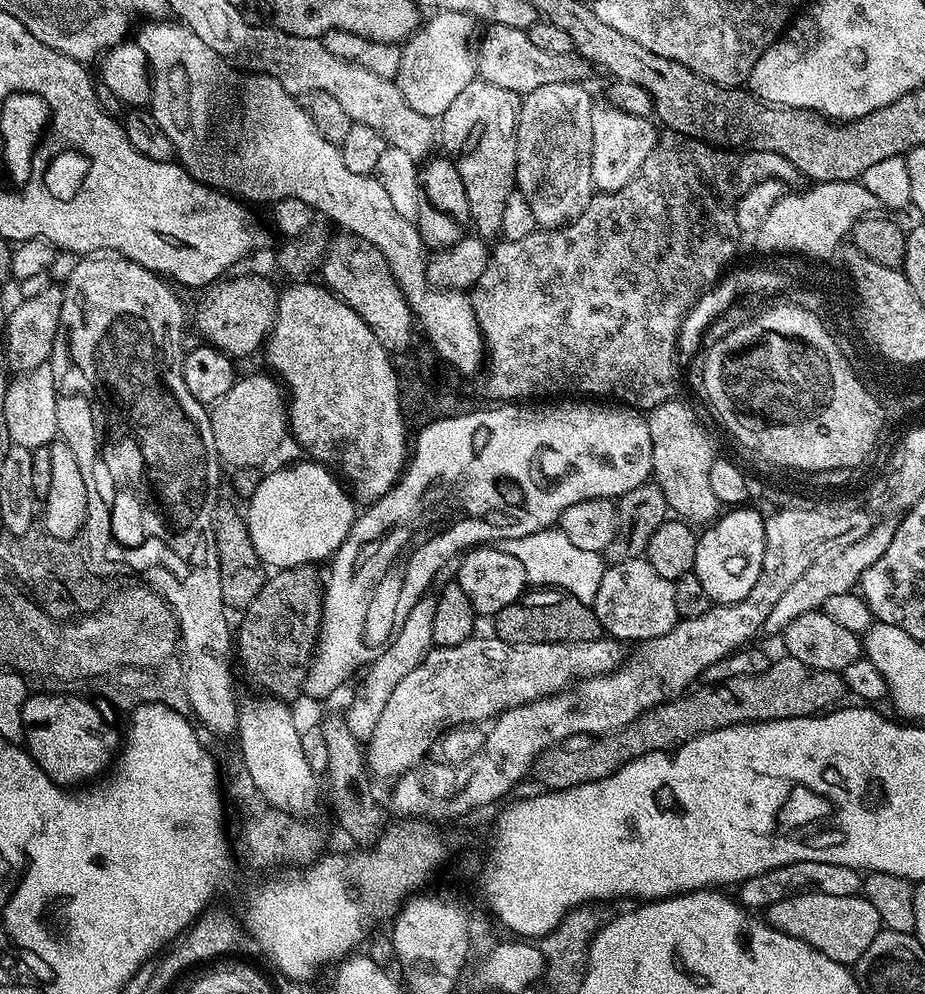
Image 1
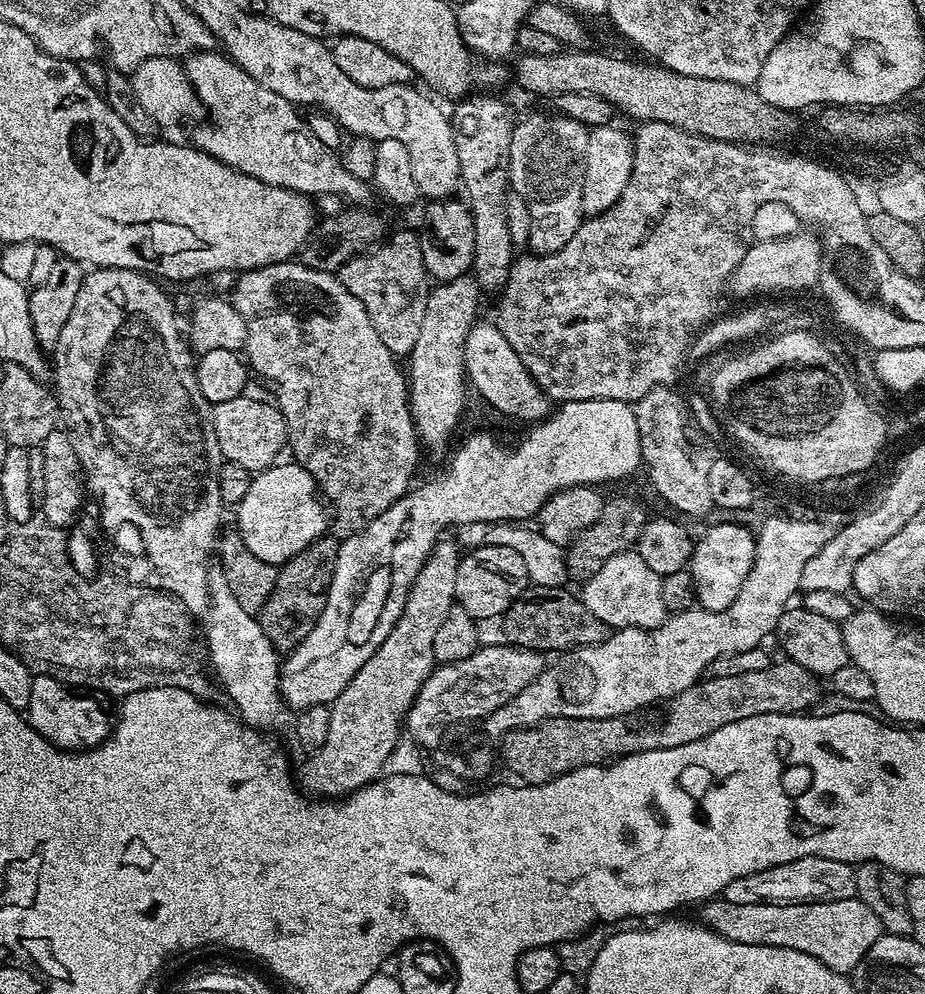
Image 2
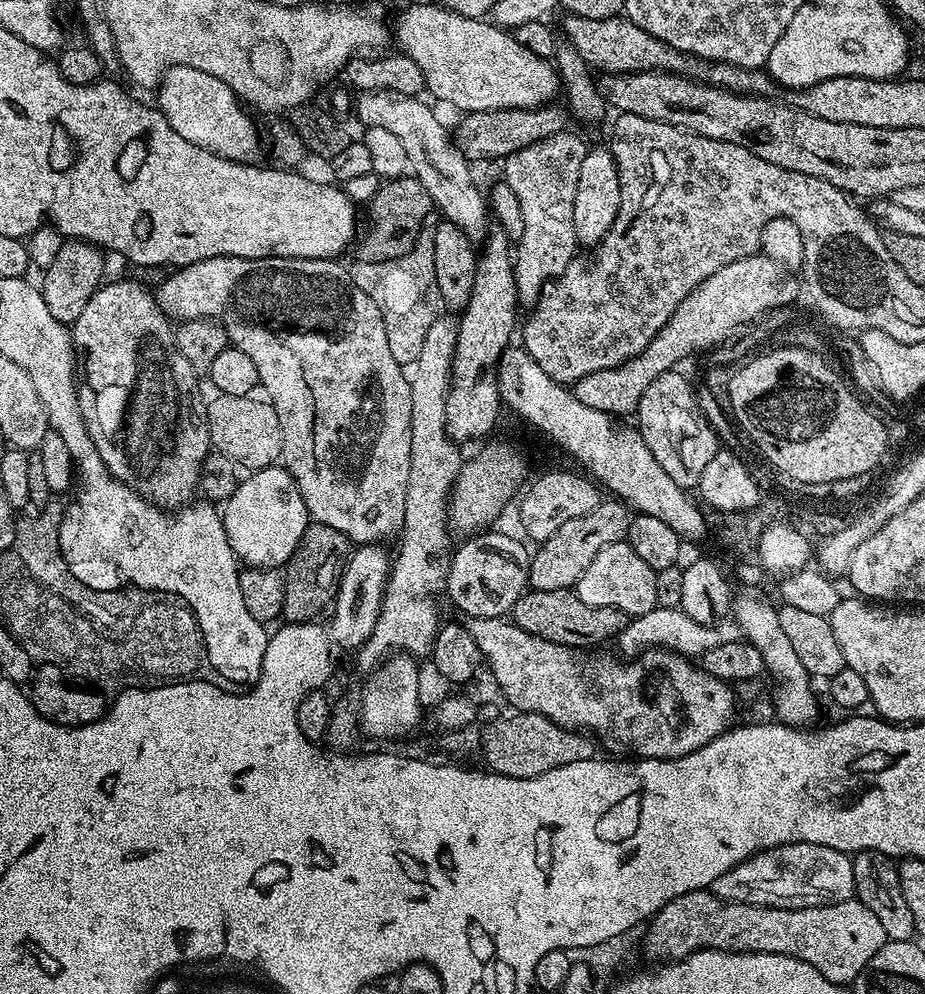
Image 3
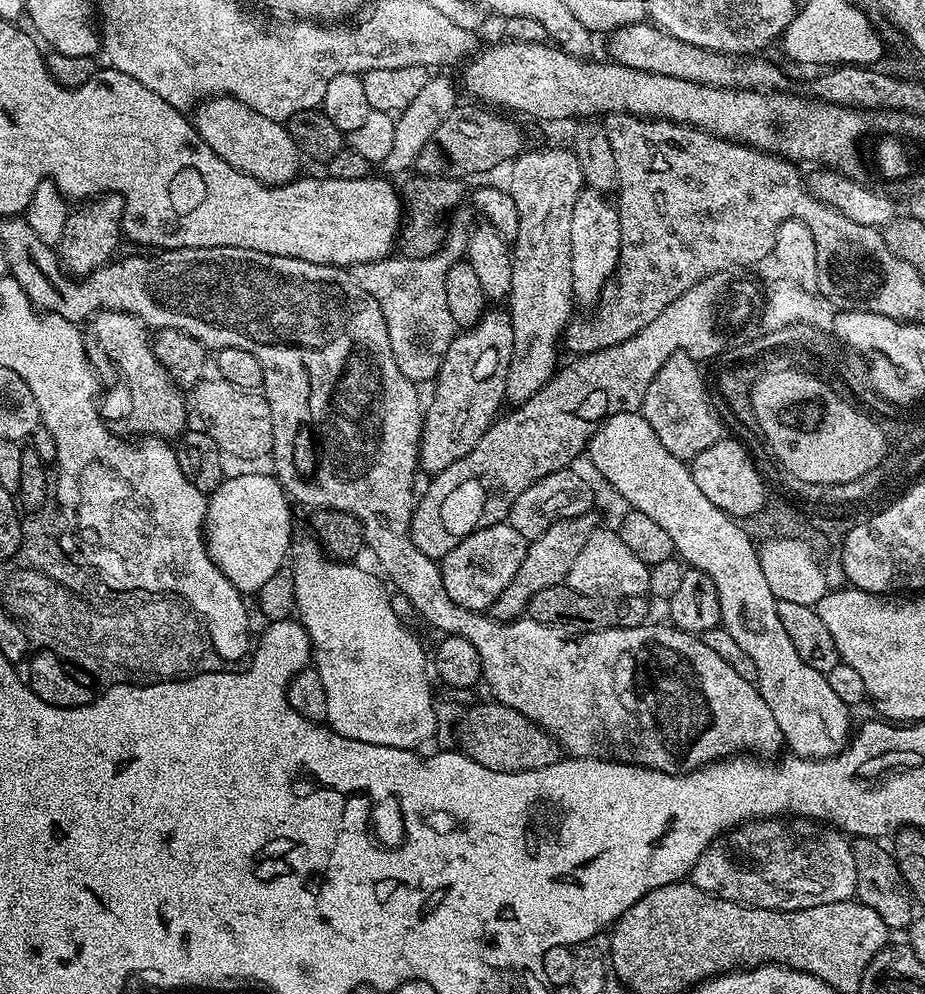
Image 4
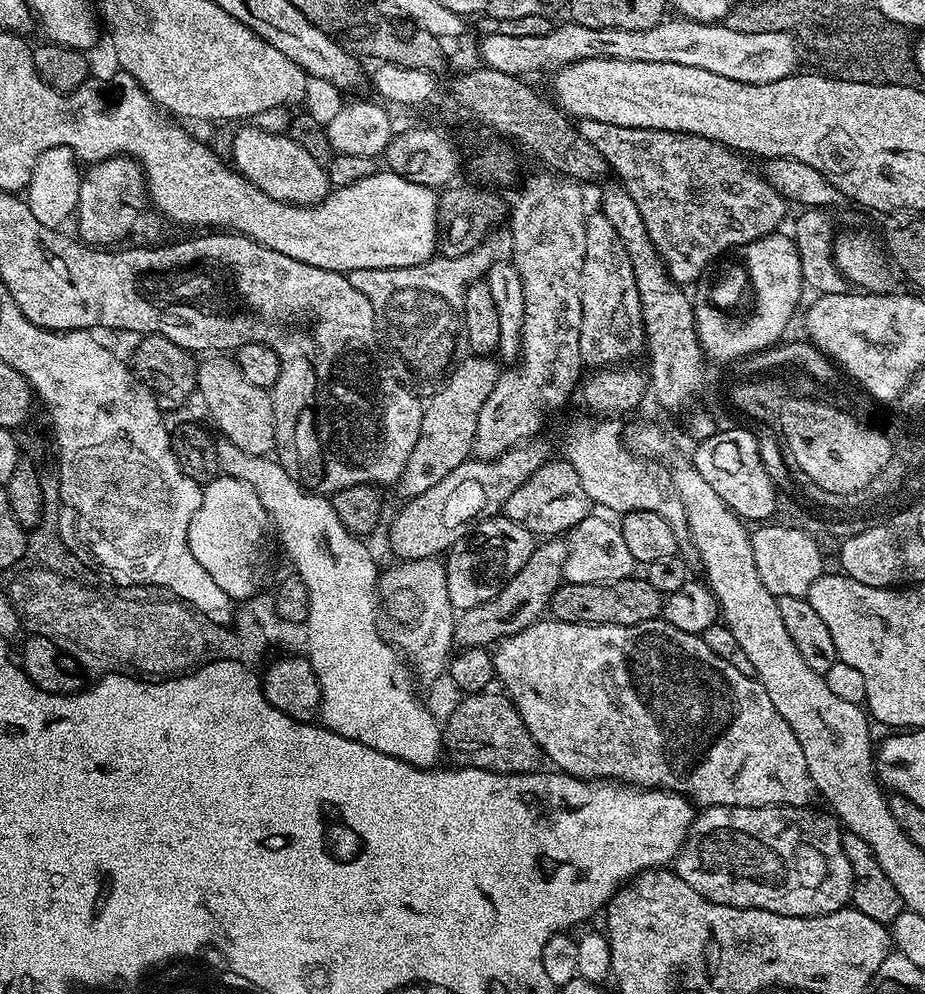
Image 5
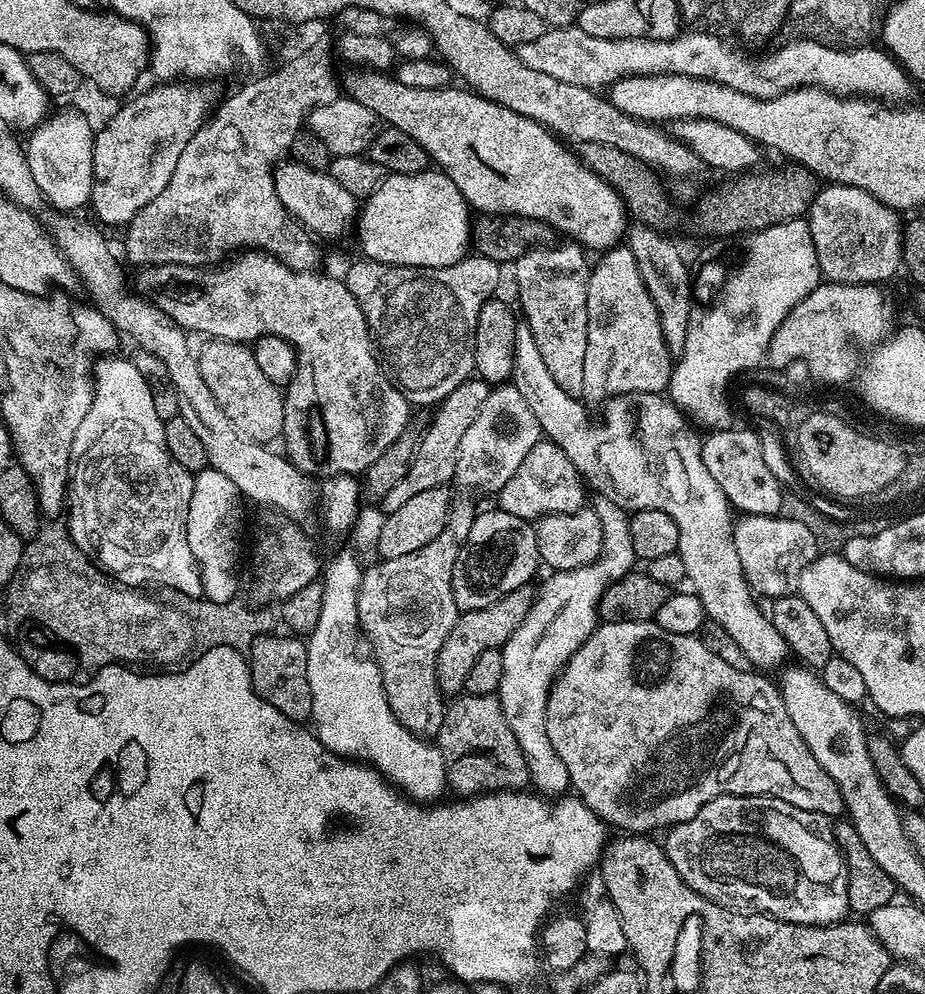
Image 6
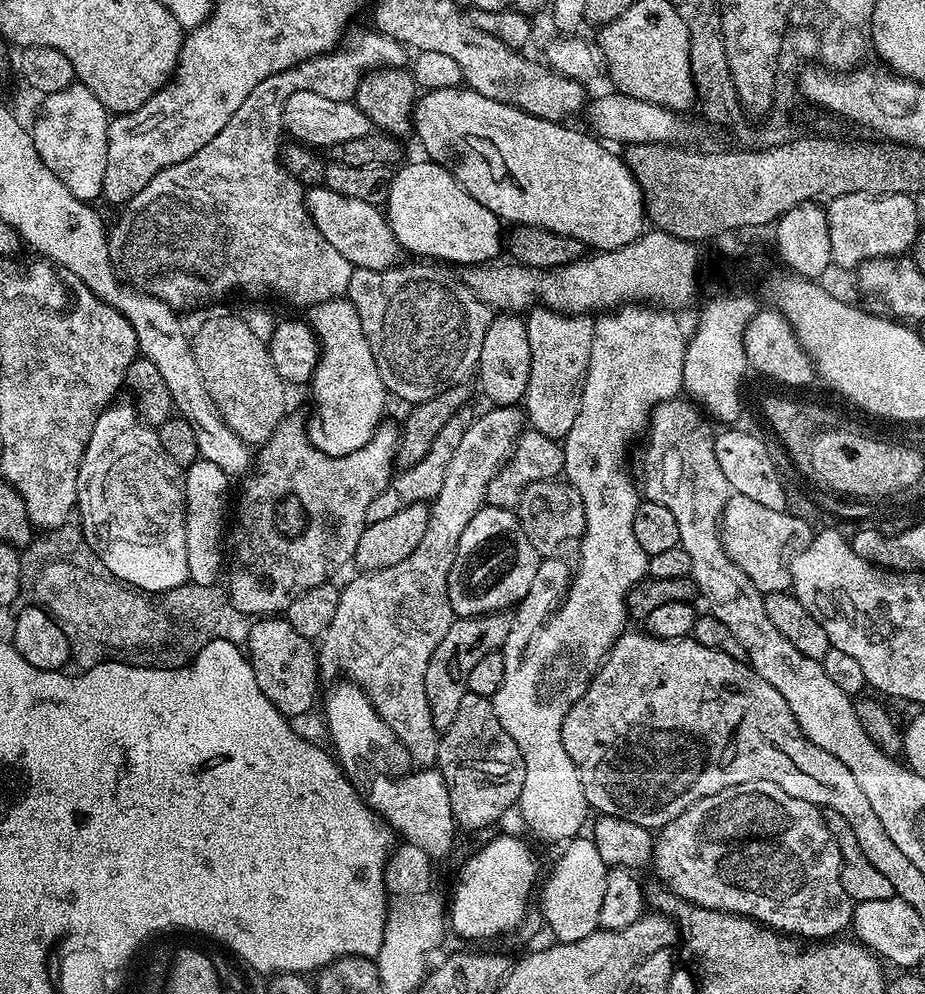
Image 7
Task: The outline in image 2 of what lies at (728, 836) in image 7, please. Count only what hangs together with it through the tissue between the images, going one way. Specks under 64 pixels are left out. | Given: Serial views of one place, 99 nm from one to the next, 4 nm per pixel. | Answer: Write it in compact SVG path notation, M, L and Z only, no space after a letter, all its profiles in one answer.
M807 856L798 858L794 862L779 864L773 868L767 868L764 872L750 874L730 882L722 893L722 899L726 902L738 902L739 904L799 904L801 902L815 902L818 900L851 900L856 896L856 868L846 862L838 862L830 858L818 858Z

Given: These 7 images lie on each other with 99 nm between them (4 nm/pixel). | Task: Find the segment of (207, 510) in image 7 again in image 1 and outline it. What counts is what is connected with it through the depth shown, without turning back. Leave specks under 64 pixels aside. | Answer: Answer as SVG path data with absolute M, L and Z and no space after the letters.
M307 463L261 475L258 490L246 501L250 542L254 542L260 563L269 569L327 561L346 542L357 518L358 504L349 489L323 464Z

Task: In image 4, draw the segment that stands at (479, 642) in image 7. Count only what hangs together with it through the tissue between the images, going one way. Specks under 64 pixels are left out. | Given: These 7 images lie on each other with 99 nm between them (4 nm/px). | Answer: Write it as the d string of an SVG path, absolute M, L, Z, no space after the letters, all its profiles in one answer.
M589 510L581 516L554 522L554 526L550 526L550 530L546 530L546 534L531 541L522 558L522 566L518 566L518 574L514 574L514 578L510 578L510 586L506 586L506 590L502 590L502 594L492 603L490 609L492 619L521 619L528 611L530 598L534 598L534 594L538 594L538 590L546 590L546 586L558 586L565 583L570 574L570 566L574 566L582 546L586 546L586 538L590 534L594 534L597 527L595 511Z

